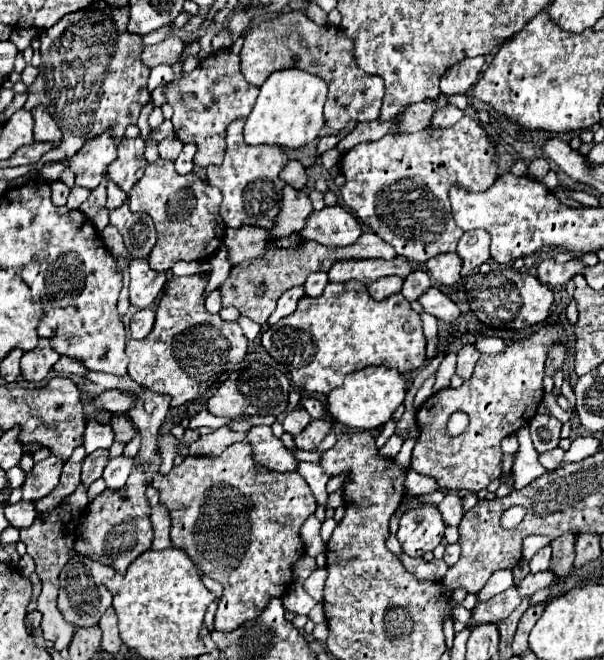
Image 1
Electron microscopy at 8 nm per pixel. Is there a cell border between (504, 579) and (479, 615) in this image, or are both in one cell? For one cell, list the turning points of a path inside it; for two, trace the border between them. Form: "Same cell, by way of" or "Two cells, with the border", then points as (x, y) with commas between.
Two cells, with the border (479, 602), (487, 601), (494, 597), (494, 595), (499, 595), (502, 591), (507, 591), (510, 587), (515, 586)

